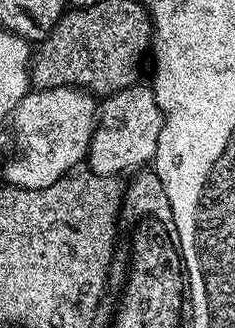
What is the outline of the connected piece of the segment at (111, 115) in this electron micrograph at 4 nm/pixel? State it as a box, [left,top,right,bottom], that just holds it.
[87,82,162,177]

